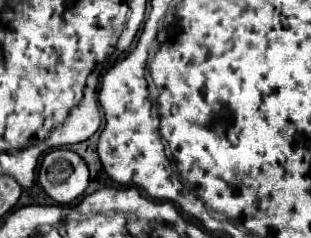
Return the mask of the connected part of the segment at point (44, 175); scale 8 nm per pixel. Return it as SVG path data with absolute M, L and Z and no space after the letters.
M53 149L39 165L39 183L53 201L69 205L87 189L89 171L77 153Z

